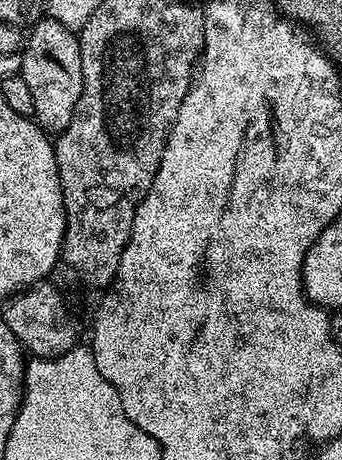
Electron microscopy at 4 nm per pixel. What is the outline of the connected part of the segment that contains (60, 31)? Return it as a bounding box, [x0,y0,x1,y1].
[21,18,82,134]

